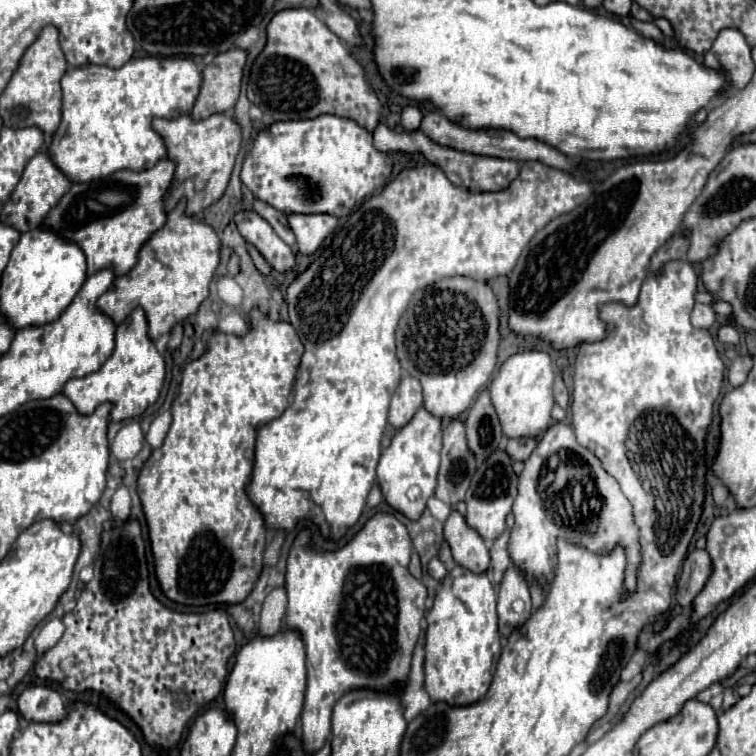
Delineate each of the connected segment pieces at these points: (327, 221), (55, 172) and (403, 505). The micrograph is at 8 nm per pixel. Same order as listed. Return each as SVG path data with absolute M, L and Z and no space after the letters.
M289 215L289 225L297 237L299 251L313 255L321 243L335 231L337 217L333 215Z
M39 151L25 167L23 177L19 181L19 185L15 187L11 199L3 205L1 209L1 221L15 227L17 231L25 233L35 229L51 211L51 207L55 207L55 203L59 203L59 199L69 191L71 187L71 179L51 161L47 151Z
M421 407L415 413L415 417L395 433L391 445L381 453L377 465L377 485L381 487L385 501L411 521L417 521L423 515L427 499L433 497L439 471L439 451L441 451L441 421Z

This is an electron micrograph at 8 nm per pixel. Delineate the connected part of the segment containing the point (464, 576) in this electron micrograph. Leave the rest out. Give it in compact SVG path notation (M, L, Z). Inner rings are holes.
M455 567L447 573L435 597L435 605L427 613L423 687L433 703L475 703L475 699L483 699L487 693L501 653L495 603L497 595L485 573L475 575L465 567Z

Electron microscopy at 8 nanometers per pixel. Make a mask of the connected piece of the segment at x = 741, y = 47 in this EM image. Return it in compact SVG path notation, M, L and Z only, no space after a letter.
M723 29L705 53L703 63L713 69L719 65L719 69L729 75L733 89L743 89L755 73L751 47L739 29Z

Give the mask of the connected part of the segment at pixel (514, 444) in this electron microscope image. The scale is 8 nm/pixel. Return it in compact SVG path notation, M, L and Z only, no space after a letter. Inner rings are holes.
M509 439L505 451L507 455L511 455L513 461L525 461L527 455L531 455L531 451L535 449L535 445L535 439Z

